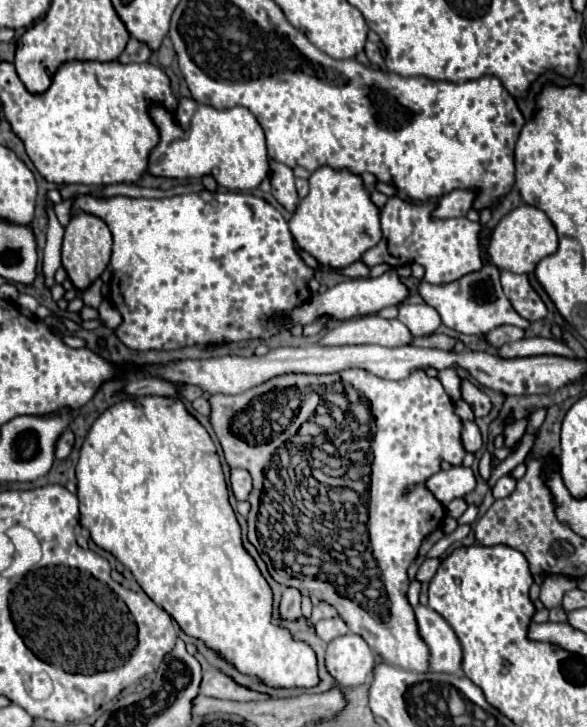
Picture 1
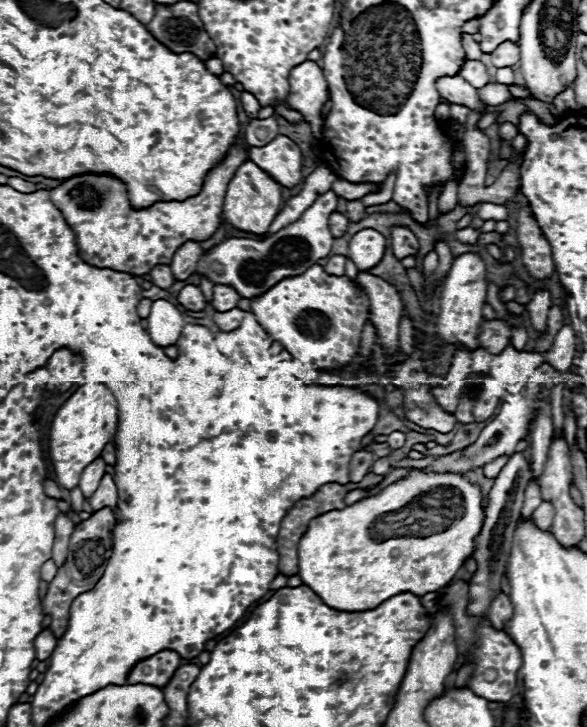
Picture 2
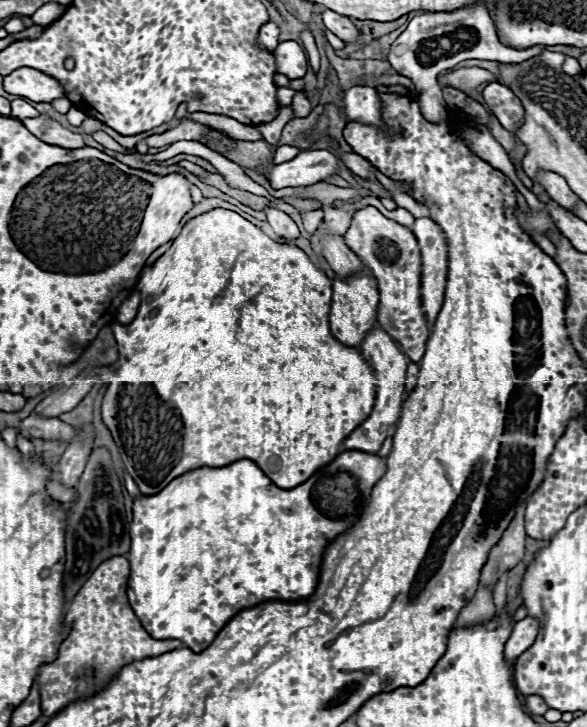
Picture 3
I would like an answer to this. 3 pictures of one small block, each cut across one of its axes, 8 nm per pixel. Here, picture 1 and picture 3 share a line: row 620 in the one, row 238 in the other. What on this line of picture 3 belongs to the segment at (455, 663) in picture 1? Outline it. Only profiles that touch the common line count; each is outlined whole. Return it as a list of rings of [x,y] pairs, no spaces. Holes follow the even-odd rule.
[[[418,218],[412,224],[412,232],[422,252],[422,306],[428,318],[428,326],[432,326],[444,302],[448,244],[444,230],[430,218]]]

